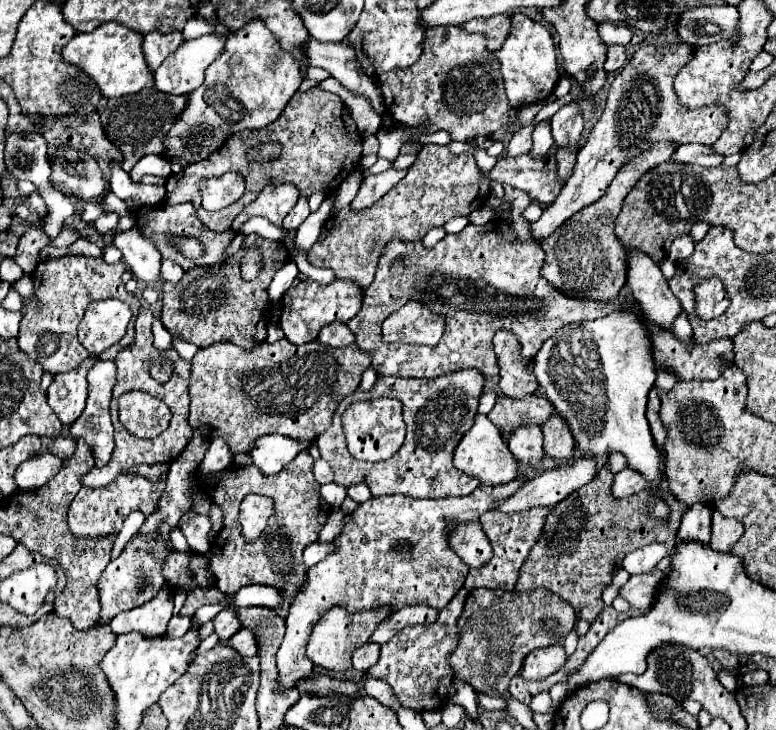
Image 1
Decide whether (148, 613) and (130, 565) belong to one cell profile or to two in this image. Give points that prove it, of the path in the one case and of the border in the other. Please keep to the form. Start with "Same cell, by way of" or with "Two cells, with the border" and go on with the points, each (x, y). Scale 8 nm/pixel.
Two cells, with the border (108, 625), (117, 614), (146, 604), (167, 586)

